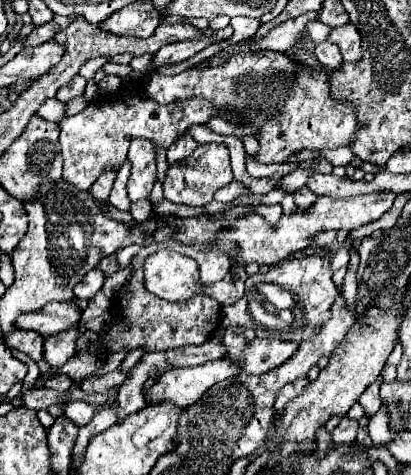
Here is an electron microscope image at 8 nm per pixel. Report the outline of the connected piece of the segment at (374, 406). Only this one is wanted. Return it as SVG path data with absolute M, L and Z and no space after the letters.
M383 378L375 380L371 386L367 386L367 390L359 398L359 404L365 408L367 416L373 416L379 410L379 406L381 406L381 400L379 400L379 386L381 386L381 382L383 382Z

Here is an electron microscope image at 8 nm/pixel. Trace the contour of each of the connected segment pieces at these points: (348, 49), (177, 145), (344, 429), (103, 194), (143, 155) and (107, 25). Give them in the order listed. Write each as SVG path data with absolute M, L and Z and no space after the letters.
M353 24L333 28L327 40L339 46L343 54L343 62L357 62L361 58L361 36Z
M185 132L185 134L181 134L181 138L177 138L177 142L173 142L173 146L169 146L169 150L167 150L167 160L169 160L169 162L185 160L195 148L197 148L197 142L191 138L189 132Z
M345 416L345 420L341 420L339 426L335 428L335 442L337 444L353 444L357 438L357 428L359 428L359 424Z
M105 170L97 180L95 184L91 186L91 194L99 200L107 200L109 198L109 192L111 192L111 186L115 182L115 176L117 176L117 170Z
M142 138L134 139L129 148L129 162L133 166L131 178L129 178L129 184L127 184L129 198L131 200L149 198L155 176L157 176L153 142Z
M135 2L117 10L99 26L119 36L149 38L157 24L161 24L161 20L157 22L157 10L151 6L151 2Z

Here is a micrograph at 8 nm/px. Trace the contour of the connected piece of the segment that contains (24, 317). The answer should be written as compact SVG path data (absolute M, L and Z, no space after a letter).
M49 302L41 310L35 310L33 314L21 314L17 318L19 330L33 330L41 336L57 334L61 330L67 330L69 326L75 326L79 322L79 308L69 302Z

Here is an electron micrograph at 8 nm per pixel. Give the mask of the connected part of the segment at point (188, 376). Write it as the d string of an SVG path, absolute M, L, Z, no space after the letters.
M229 358L205 362L191 368L171 368L145 392L145 400L147 404L165 400L185 408L197 402L213 384L237 374L241 374L241 364Z

